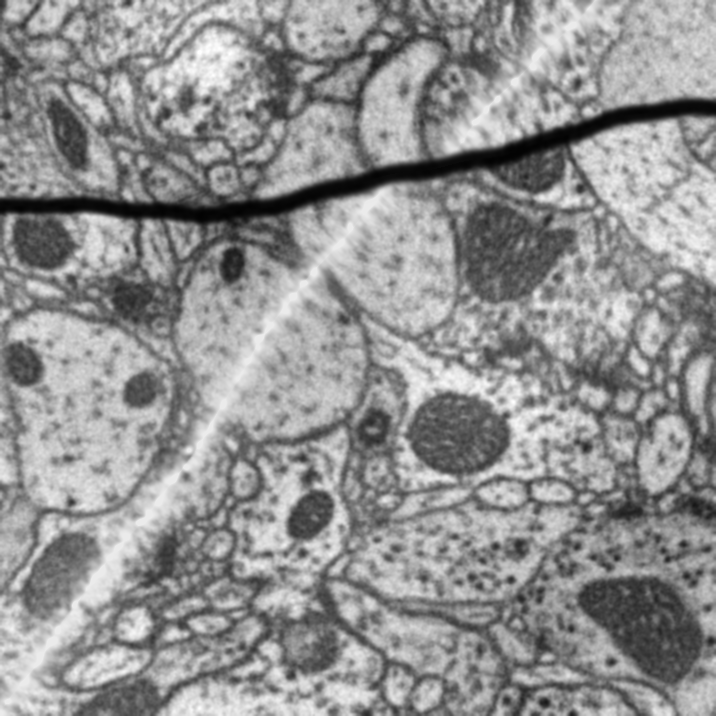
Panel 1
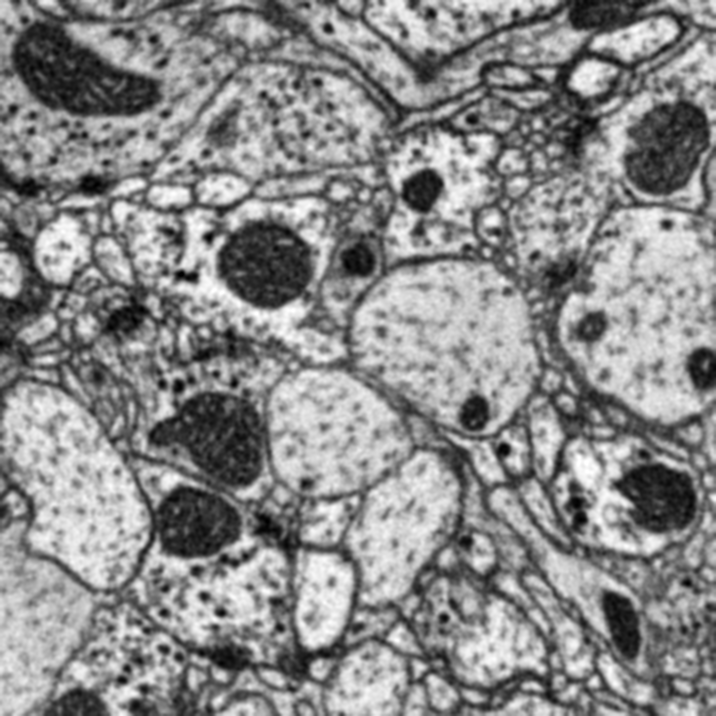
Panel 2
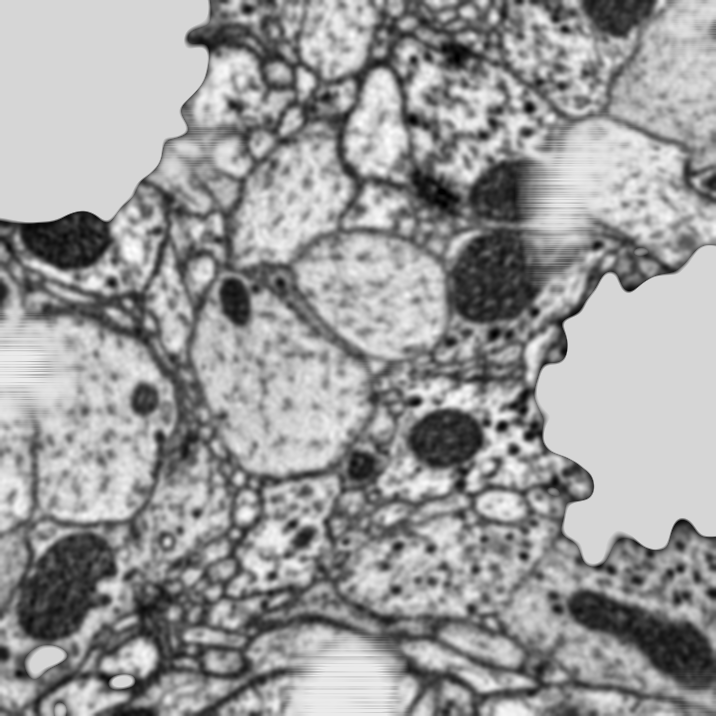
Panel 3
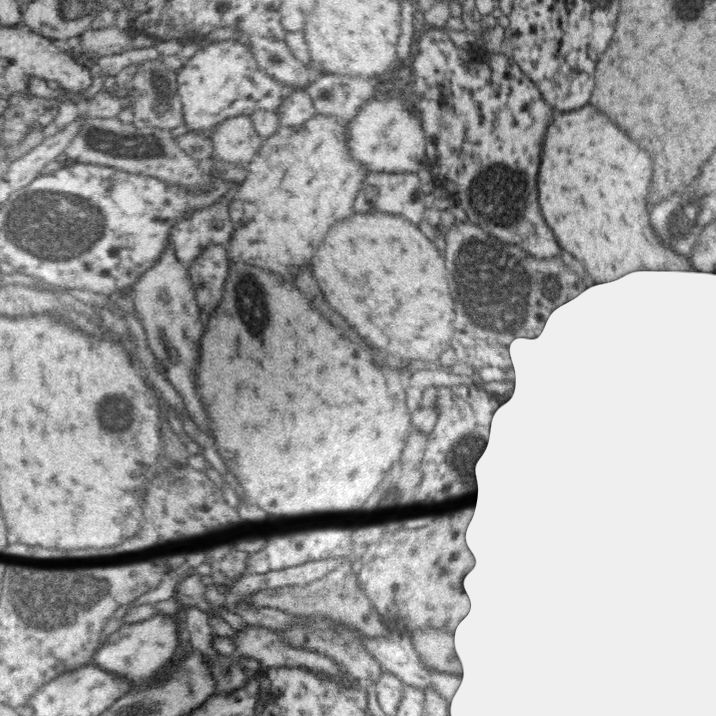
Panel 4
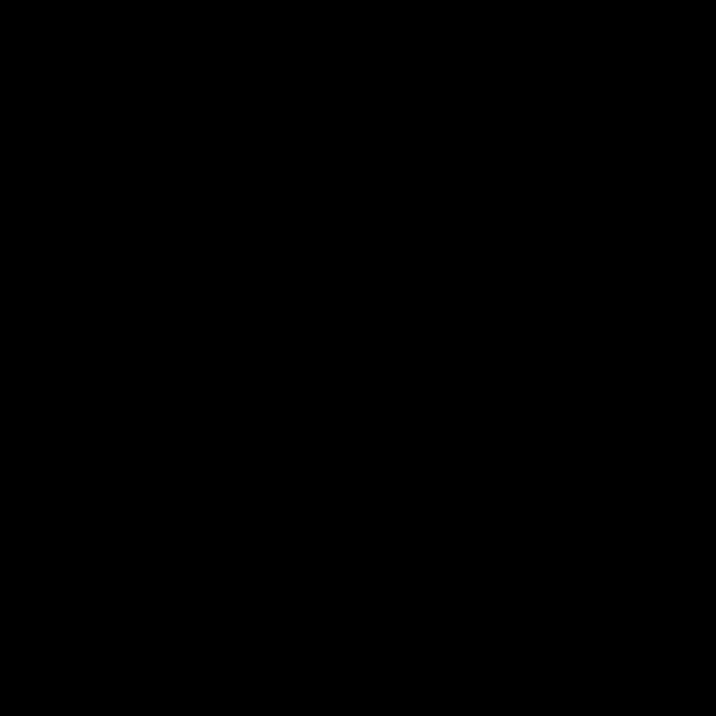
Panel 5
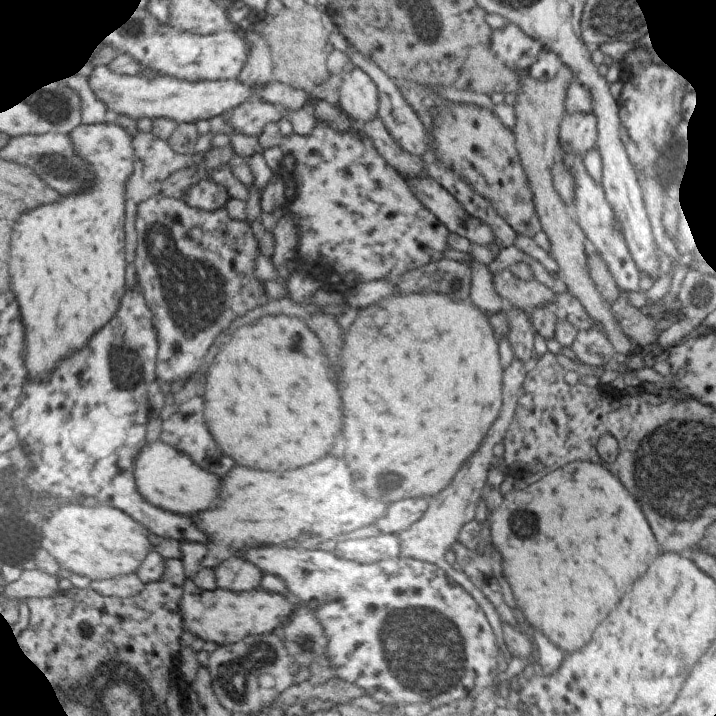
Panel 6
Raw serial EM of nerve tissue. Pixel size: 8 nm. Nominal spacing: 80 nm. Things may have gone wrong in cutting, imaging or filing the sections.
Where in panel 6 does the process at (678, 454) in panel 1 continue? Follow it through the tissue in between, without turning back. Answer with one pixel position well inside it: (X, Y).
(220, 55)

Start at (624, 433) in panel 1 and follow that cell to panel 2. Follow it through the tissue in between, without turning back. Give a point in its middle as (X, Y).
(108, 255)

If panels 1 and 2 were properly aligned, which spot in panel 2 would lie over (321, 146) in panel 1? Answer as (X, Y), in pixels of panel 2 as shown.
(381, 573)

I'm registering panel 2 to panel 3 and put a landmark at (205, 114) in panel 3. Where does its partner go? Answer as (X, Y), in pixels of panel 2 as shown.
(508, 609)

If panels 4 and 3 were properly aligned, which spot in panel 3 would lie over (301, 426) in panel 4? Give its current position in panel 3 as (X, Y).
(276, 398)

